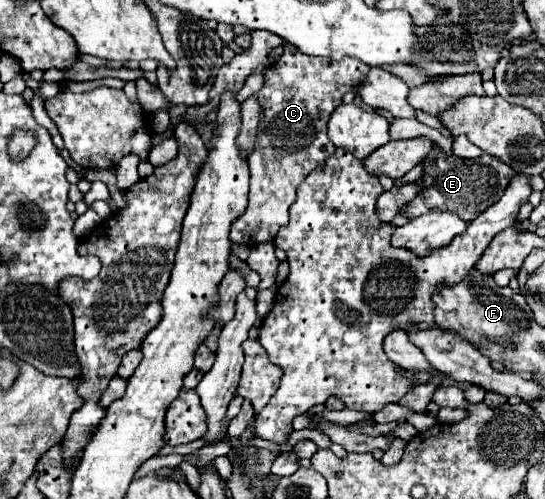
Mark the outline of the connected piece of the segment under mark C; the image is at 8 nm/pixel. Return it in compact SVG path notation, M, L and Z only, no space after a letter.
M285 44L283 56L267 68L263 88L255 94L261 106L255 144L265 146L257 146L249 154L249 206L245 214L231 224L231 242L247 246L271 242L279 228L289 222L289 206L295 202L297 186L311 172L321 170L325 160L335 152L335 144L327 136L327 122L333 110L341 104L343 94L355 90L367 72L369 66L361 64L361 60L345 58L337 62L313 58L293 44Z

